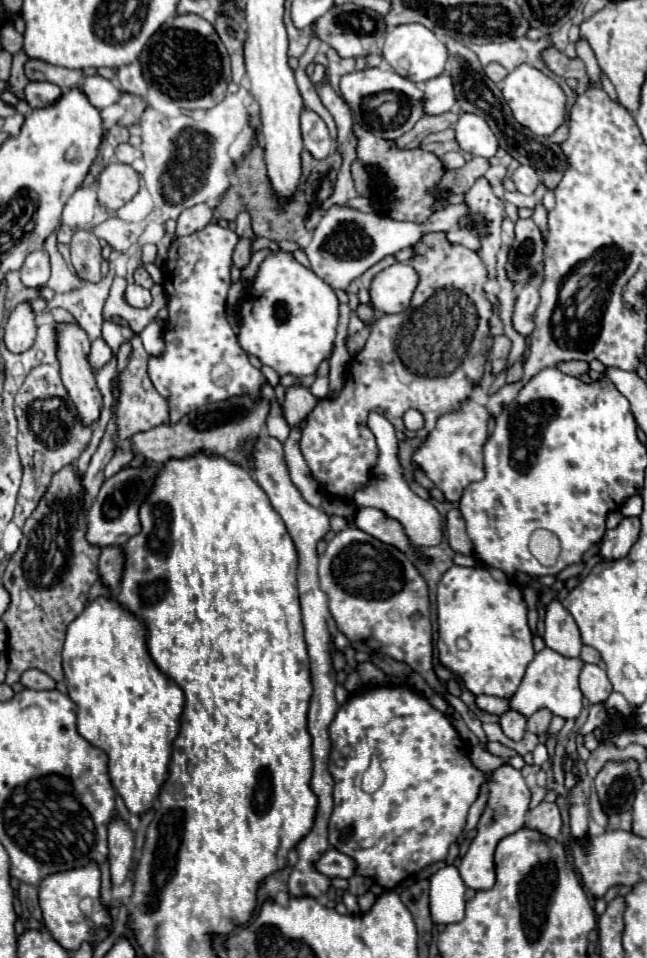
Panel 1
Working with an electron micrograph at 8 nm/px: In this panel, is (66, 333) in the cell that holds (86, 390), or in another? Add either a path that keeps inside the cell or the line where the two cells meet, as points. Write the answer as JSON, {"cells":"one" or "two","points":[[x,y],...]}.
{"cells":"one","points":[[74,362]]}

